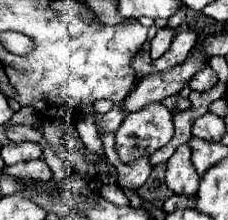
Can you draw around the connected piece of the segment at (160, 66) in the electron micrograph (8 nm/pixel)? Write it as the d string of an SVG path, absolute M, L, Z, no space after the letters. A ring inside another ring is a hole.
M184 29L180 33L176 33L174 39L172 39L170 49L154 63L156 69L166 71L166 69L172 69L172 67L180 65L188 57L188 53L194 45L196 45L196 33L192 29Z

